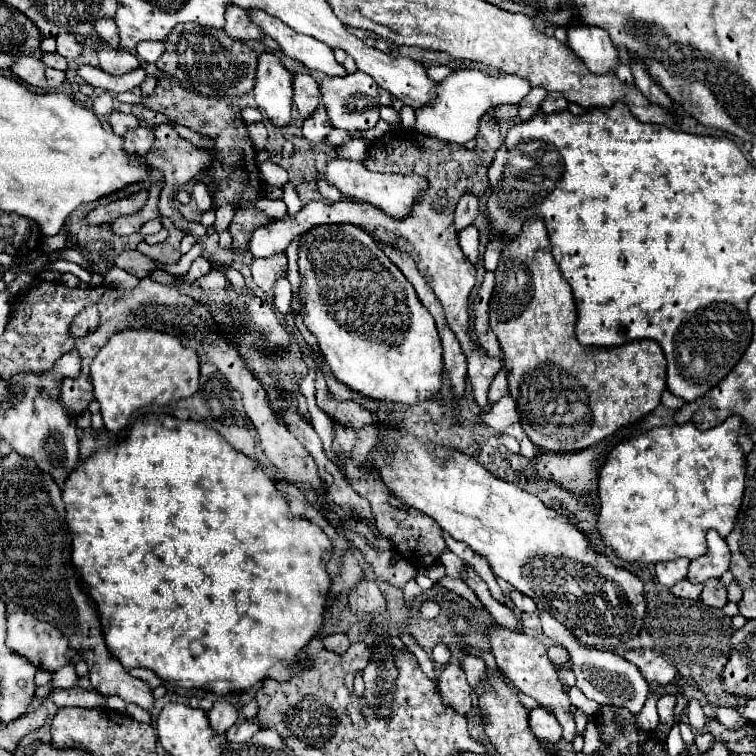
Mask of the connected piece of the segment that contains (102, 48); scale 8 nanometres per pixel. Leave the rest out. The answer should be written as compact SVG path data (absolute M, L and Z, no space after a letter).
M106 42L98 44L98 60L100 60L100 68L114 76L122 76L122 74L138 68L138 58L132 52L122 50L122 48L114 50Z

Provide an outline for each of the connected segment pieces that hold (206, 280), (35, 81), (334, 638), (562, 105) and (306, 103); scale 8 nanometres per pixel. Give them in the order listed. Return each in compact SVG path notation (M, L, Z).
M210 270L210 274L206 274L204 278L200 278L200 280L194 282L196 288L224 288L226 284L228 284L228 280L218 270Z
M20 56L12 66L8 66L20 80L24 80L30 86L36 88L58 88L64 80L66 80L66 72L48 68L42 60L38 58L28 58L28 56Z
M330 634L330 636L324 636L322 638L322 644L324 648L328 648L330 652L336 652L336 654L344 654L350 646L350 640L346 634Z
M550 92L540 104L542 112L560 112L566 108L568 108L568 100L560 92Z
M298 72L298 76L294 76L294 106L298 108L304 120L314 116L314 112L318 110L318 96L320 90L316 80L308 72Z

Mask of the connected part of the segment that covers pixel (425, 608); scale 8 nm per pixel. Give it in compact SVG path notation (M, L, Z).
M436 598L424 600L422 606L420 606L420 616L424 616L424 618L436 618L438 612L440 612L440 606L438 606L438 604L440 604L440 602L438 602Z

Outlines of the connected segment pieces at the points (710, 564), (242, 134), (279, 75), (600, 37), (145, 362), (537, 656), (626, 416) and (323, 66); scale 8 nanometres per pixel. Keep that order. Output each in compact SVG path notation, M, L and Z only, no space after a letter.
M708 532L708 554L694 558L688 568L688 580L692 584L702 584L710 578L722 578L730 566L730 550L724 538L718 532Z
M158 78L154 94L144 98L144 106L154 112L166 114L174 124L186 126L186 128L194 130L196 134L208 136L212 140L224 138L224 142L214 142L214 146L208 148L208 152L212 156L212 164L208 170L198 174L196 180L200 180L208 186L216 208L224 206L224 204L234 206L236 216L228 228L228 232L232 234L232 250L248 250L252 232L256 228L270 224L272 218L254 206L254 202L262 196L264 184L260 178L260 170L256 164L256 152L248 138L248 130L242 120L240 108L234 102L224 100L224 98L218 100L218 98L208 98L208 96L198 96L194 92L188 92L168 78Z
M264 52L258 56L256 66L256 84L254 84L254 98L260 110L266 112L266 118L282 128L290 124L290 112L292 112L292 74L278 62L278 56L274 52Z
M570 22L568 46L574 54L588 64L592 72L614 72L618 66L618 52L604 28L586 26L584 22Z
M128 328L114 334L90 364L90 380L94 386L94 398L100 404L104 426L110 432L120 432L126 426L132 412L142 406L172 404L172 402L178 402L180 398L192 396L198 390L198 378L200 378L198 354L190 348L184 348L178 338L164 332L156 332L152 328Z
M494 628L488 632L490 642L492 642L492 654L496 658L496 662L500 664L500 670L514 682L514 686L528 694L530 698L534 698L538 702L538 706L546 708L548 712L552 712L556 716L556 720L560 722L564 734L562 738L566 742L572 744L572 740L576 738L576 726L574 726L574 716L568 712L568 696L562 690L562 684L558 682L558 674L556 668L552 668L548 656L546 656L546 648L540 640L526 636L522 632L512 632L508 628Z
M540 218L526 220L518 236L504 246L494 274L496 286L490 298L490 328L504 352L508 392L516 402L522 428L538 448L570 452L594 446L618 428L636 424L660 404L660 396L666 388L666 360L654 340L634 340L616 348L584 348L578 344L574 336L576 304L572 288L562 278L552 256L546 226Z
M246 10L246 12L250 20L254 20L254 24L260 24L264 34L272 36L278 42L280 46L278 50L284 56L300 62L308 70L318 70L328 76L346 76L344 66L336 62L332 50L326 48L326 44L322 44L320 40L294 32L288 24L262 10Z

